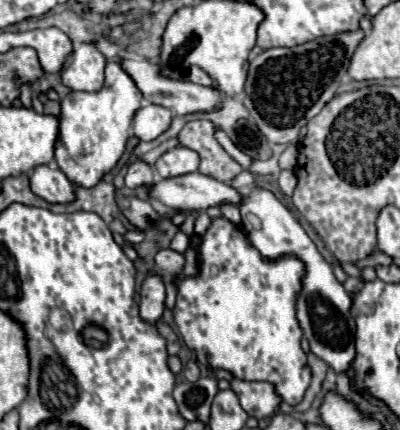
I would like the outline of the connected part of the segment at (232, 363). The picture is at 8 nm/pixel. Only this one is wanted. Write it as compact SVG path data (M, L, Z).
M224 216L212 218L210 228L200 236L198 256L200 256L198 274L184 278L180 282L178 300L172 310L174 322L186 346L196 352L200 364L206 364L212 370L218 368L228 370L240 380L272 382L284 402L292 406L298 404L312 380L312 370L300 346L302 328L296 320L296 300L302 290L304 262L298 260L296 256L264 260L262 254L250 244L242 226L230 222Z

